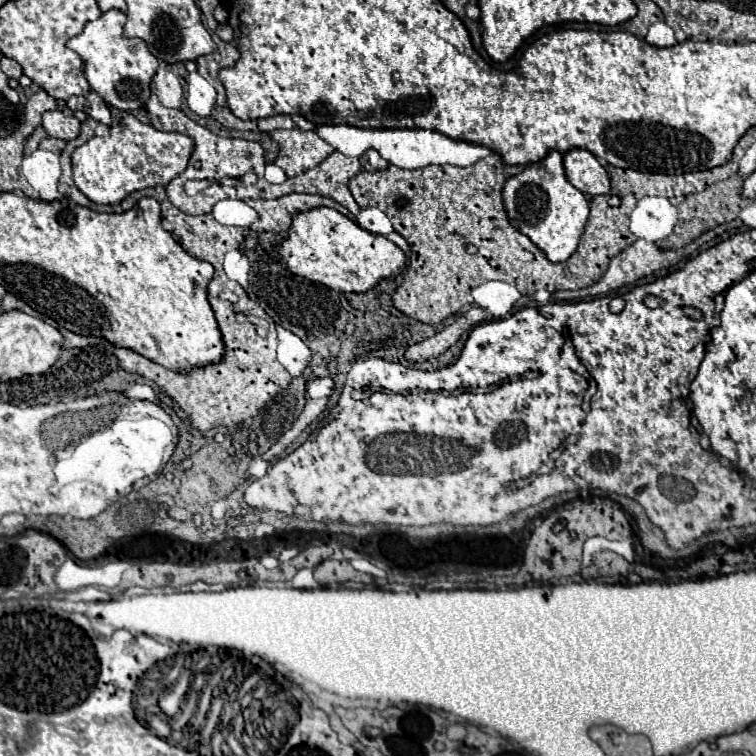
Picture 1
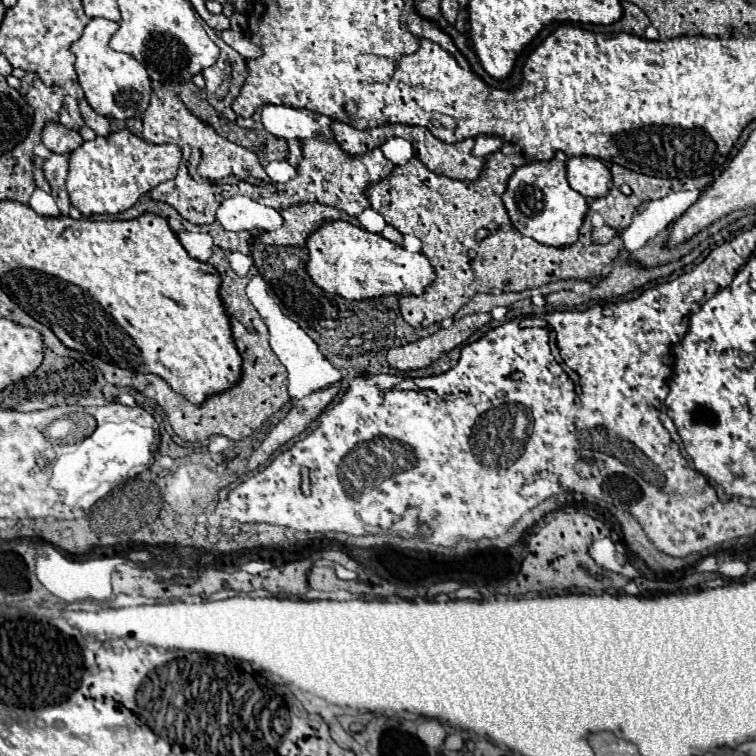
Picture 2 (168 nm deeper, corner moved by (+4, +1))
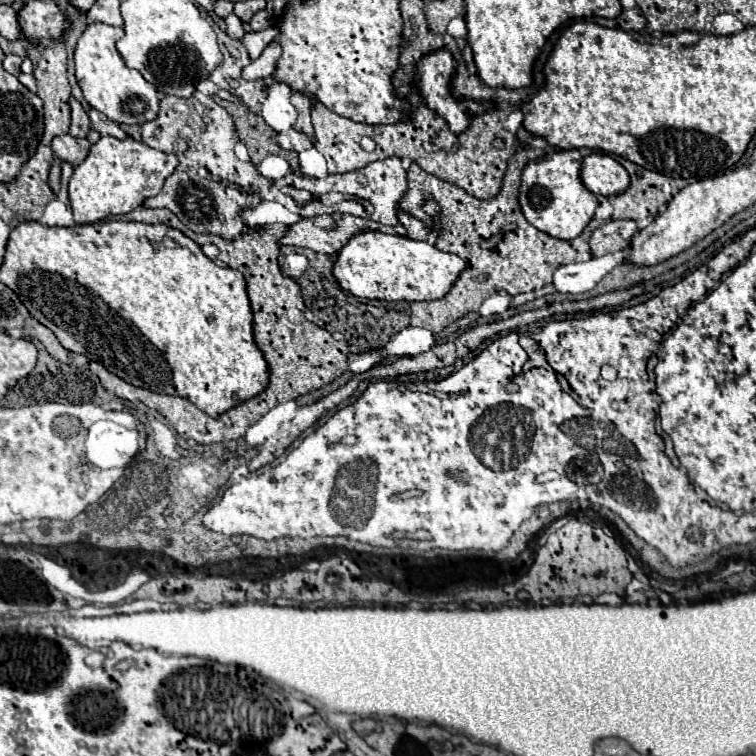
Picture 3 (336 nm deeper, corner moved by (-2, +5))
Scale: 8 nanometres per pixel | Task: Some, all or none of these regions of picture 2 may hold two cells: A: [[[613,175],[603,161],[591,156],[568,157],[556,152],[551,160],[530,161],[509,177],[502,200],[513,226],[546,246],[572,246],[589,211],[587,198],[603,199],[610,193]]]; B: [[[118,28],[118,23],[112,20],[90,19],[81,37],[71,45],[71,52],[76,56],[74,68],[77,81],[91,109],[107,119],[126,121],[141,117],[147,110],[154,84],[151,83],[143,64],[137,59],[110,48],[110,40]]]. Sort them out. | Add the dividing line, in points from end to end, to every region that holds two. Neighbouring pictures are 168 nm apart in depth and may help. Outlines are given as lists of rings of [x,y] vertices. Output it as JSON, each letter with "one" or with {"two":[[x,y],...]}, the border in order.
{"A":{"two":[[568,157],[565,165],[566,180],[586,198]]},"B":"one"}

